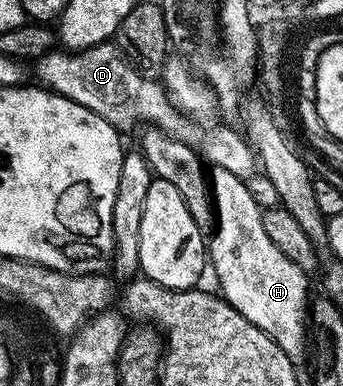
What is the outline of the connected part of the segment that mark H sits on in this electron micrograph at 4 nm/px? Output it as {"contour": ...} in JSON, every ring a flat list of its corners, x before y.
{"contour":[[215,167,210,174,214,199,214,233,210,238,210,270,220,281,219,293,250,324,262,328,294,360,304,354,306,323,310,318,309,275,294,260,278,252,262,228,262,208,248,190,245,179]]}

